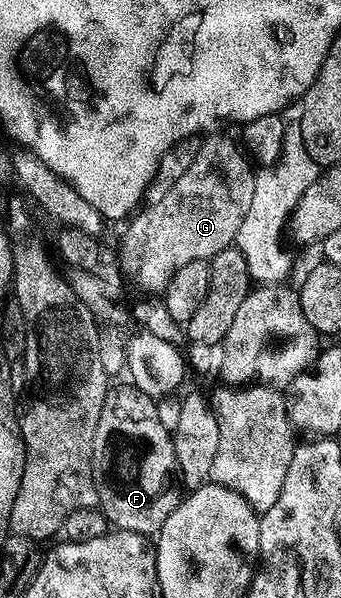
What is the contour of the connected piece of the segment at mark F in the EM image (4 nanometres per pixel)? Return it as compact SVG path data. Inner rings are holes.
M129 382L111 386L92 437L92 481L107 524L120 531L157 536L180 502L174 488L177 469L174 436L160 425L158 403Z

